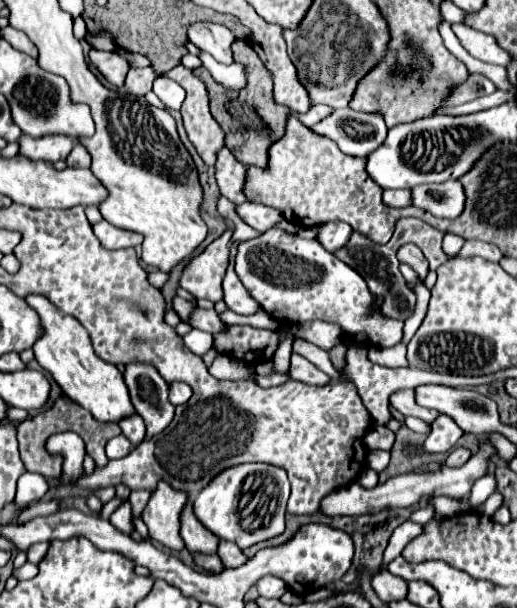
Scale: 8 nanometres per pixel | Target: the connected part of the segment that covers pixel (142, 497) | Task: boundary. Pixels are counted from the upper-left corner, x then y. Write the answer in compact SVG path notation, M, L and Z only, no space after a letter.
M138 490L138 492L132 492L130 494L130 504L132 504L132 514L134 518L140 518L142 512L144 512L144 506L148 504L148 498L150 498L150 492L144 492L144 490Z

